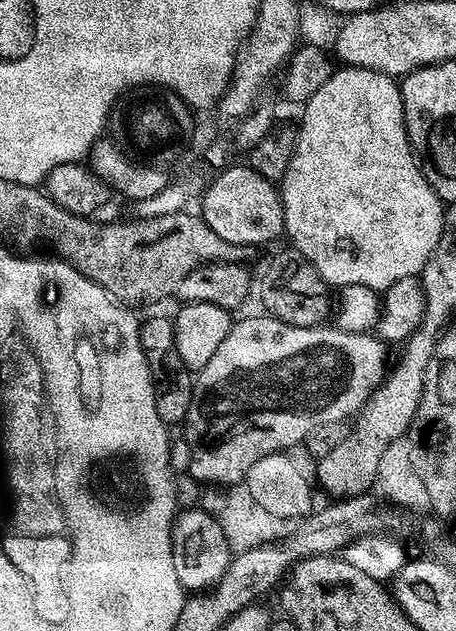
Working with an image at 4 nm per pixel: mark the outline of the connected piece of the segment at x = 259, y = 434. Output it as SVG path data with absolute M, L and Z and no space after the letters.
M258 314L251 316L248 320L236 319L231 325L229 334L225 334L225 340L217 346L209 362L205 362L203 368L198 369L195 385L191 388L191 397L186 397L185 408L187 404L187 413L183 416L183 440L187 443L187 456L191 461L187 468L191 471L191 476L195 480L200 480L208 486L228 486L243 482L246 475L249 474L249 468L253 466L258 459L265 458L266 455L275 453L286 453L294 444L302 445L306 441L309 430L313 426L322 424L337 424L354 417L362 408L363 403L377 390L383 383L389 372L389 360L387 364L387 352L384 341L380 340L378 335L365 332L342 332L338 326L316 326L313 328L302 328L281 322L275 316Z

